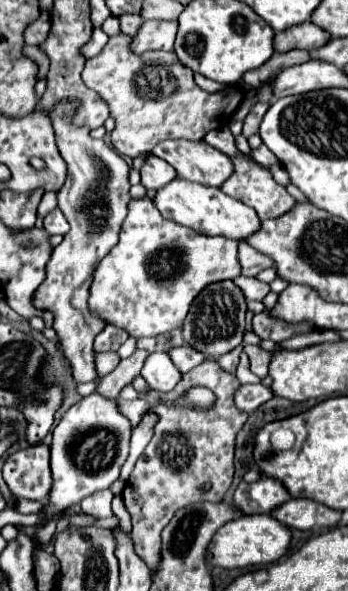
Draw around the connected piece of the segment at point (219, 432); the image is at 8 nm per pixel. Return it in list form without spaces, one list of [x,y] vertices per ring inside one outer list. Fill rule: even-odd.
[[[206,358],[200,366],[184,372],[182,380],[174,390],[138,392],[138,398],[150,404],[148,410],[158,416],[158,422],[154,424],[152,440],[148,442],[146,450],[134,464],[134,470],[122,490],[122,498],[132,518],[134,548],[138,550],[138,556],[144,558],[144,562],[152,572],[158,570],[158,562],[162,558],[160,532],[174,518],[174,514],[192,502],[200,502],[200,500],[220,502],[232,484],[234,440],[236,440],[236,432],[244,426],[248,418],[248,414],[242,414],[242,410],[238,410],[232,402],[232,394],[238,386],[240,382],[234,374],[226,374],[216,360]],[[192,384],[204,384],[216,394],[216,404],[210,412],[176,410],[164,404],[166,400],[176,400]],[[206,482],[210,482],[212,488],[210,492],[202,494],[198,488]]]

